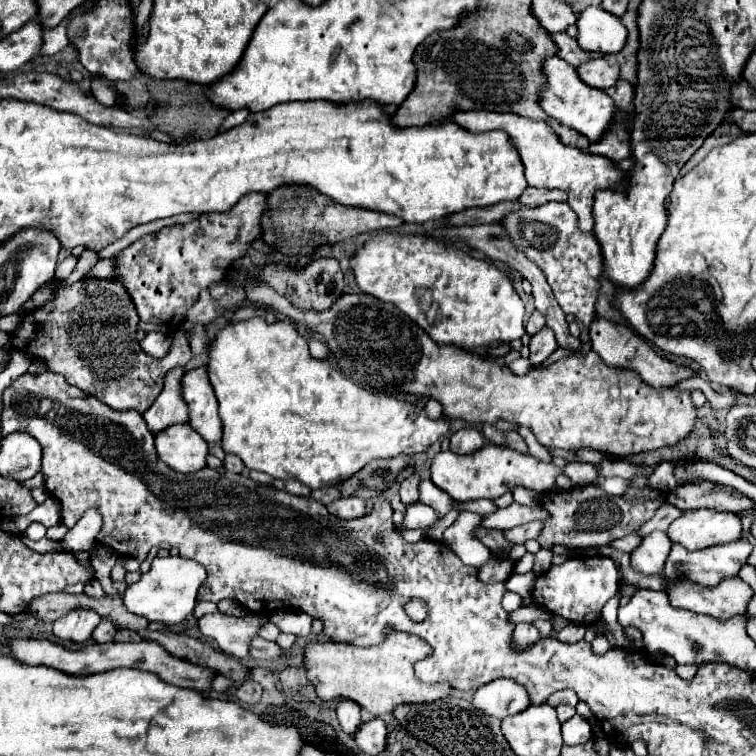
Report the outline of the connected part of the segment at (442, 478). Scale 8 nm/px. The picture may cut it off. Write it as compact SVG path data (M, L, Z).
M486 444L482 450L460 456L454 452L438 452L430 466L430 480L444 492L448 492L454 500L468 502L468 500L480 500L488 498L494 500L506 492L510 492L514 486L526 486L536 492L546 492L554 486L554 478L560 474L567 475L573 487L588 486L598 478L596 468L590 463L570 462L563 467L555 466L553 463L540 462L538 458L530 454L514 452L512 448L500 448L494 444Z

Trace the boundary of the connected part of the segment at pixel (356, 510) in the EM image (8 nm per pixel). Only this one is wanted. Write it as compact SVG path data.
M360 496L352 498L338 498L332 504L326 506L328 512L340 520L350 520L350 518L360 518L366 514L366 500Z

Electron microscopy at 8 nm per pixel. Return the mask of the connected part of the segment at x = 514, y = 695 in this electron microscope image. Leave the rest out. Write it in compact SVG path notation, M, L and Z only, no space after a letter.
M502 678L478 688L472 698L472 704L484 714L504 720L506 716L514 716L526 710L530 706L530 700L520 684Z

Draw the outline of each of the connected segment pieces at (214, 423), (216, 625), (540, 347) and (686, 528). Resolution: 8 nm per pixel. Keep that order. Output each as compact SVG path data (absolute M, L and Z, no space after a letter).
M196 368L182 376L182 398L188 404L188 424L202 434L206 442L220 442L222 420L206 368Z
M216 610L212 614L204 614L202 618L198 618L198 628L206 638L216 640L222 652L236 658L246 658L248 644L252 638L258 636L258 628L264 624L264 620L268 618L256 614L236 618Z
M544 328L530 338L528 348L530 348L530 356L528 356L530 364L538 366L538 364L546 362L548 356L558 348L558 342L556 342L554 332L550 332L550 328Z
M696 510L676 518L668 528L668 536L686 550L702 550L738 540L742 536L742 524L734 512Z

